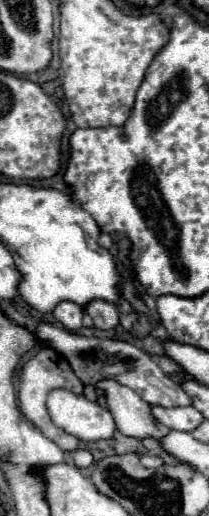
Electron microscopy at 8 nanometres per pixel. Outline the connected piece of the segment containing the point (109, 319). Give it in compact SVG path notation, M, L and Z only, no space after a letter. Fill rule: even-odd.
M93 300L85 306L85 312L93 318L93 324L101 330L113 330L119 324L117 308L107 300Z

